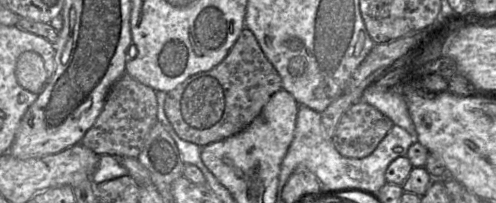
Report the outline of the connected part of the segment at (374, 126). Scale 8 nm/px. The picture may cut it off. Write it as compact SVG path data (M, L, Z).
M356 102L341 116L332 143L344 157L370 155L391 130L394 123L375 107Z

